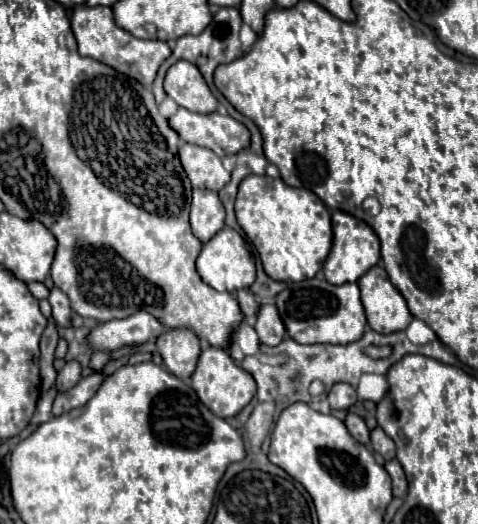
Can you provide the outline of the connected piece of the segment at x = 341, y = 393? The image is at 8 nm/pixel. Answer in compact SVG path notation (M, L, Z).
M336 382L328 392L328 402L334 410L348 410L356 402L356 390L346 382Z

